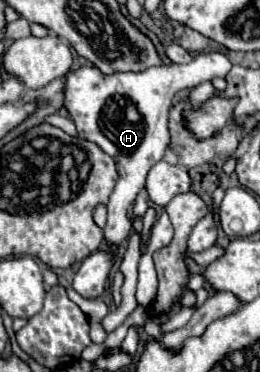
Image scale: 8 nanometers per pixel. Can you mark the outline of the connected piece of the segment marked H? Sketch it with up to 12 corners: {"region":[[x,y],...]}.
{"region":[[222,52],[188,64],[66,74],[80,138],[116,160],[104,238],[168,148],[176,92],[226,78]]}

